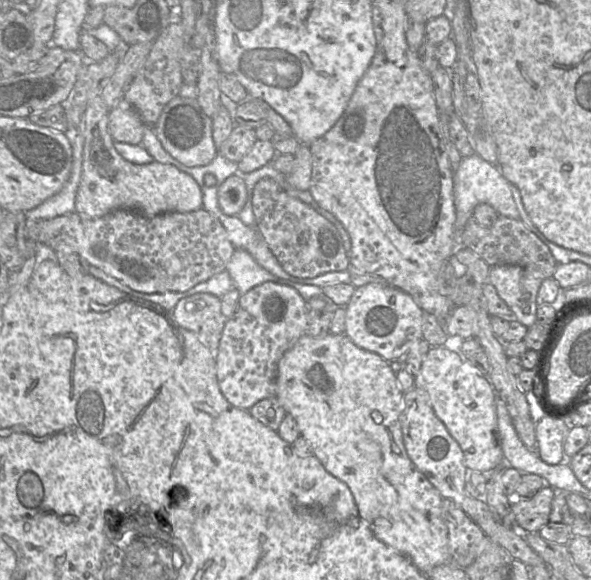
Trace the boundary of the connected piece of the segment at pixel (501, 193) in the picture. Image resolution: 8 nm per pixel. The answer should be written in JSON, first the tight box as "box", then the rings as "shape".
{"box":[454,153,520,233],"shape":[[[474,153],[463,157],[454,172],[454,205],[456,212],[455,230],[459,233],[469,219],[476,205],[486,203],[495,211],[514,220],[520,219],[518,209],[512,196],[511,185],[502,175],[498,166],[492,165]]]}

